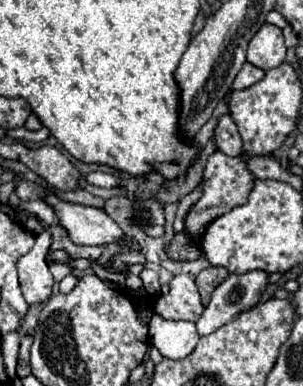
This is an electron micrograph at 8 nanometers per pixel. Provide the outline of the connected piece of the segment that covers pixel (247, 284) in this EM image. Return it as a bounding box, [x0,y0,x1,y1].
[197,270,269,336]

